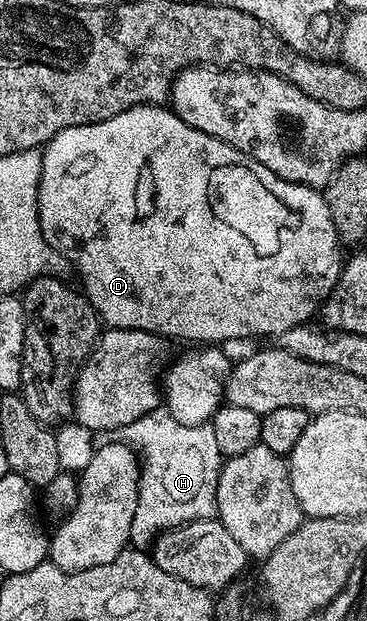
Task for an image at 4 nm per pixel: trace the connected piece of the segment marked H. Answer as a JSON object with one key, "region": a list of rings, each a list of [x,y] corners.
{"region":[[[155,413],[140,417],[132,421],[132,425],[123,427],[120,439],[121,442],[140,452],[136,517],[132,517],[132,533],[130,534],[130,543],[135,548],[149,548],[163,531],[168,531],[172,527],[182,527],[185,523],[191,523],[197,519],[209,519],[217,512],[216,485],[218,474],[222,472],[224,457],[216,445],[216,433],[210,423],[180,425],[180,421],[171,419],[169,414]]]}

